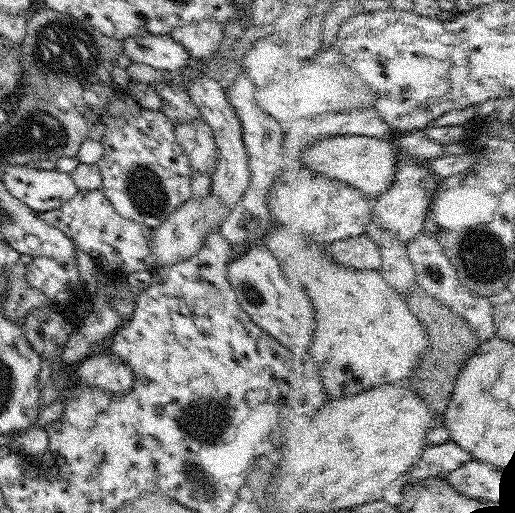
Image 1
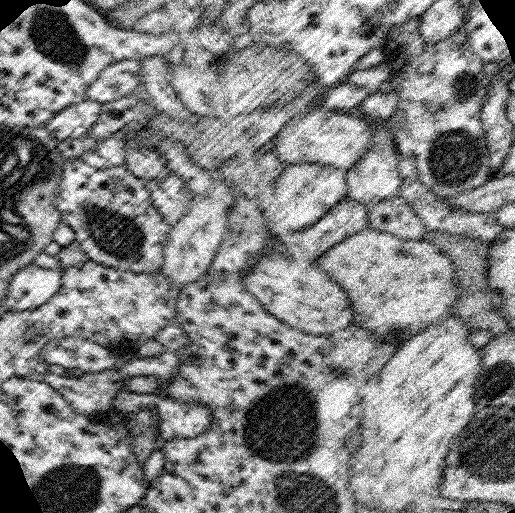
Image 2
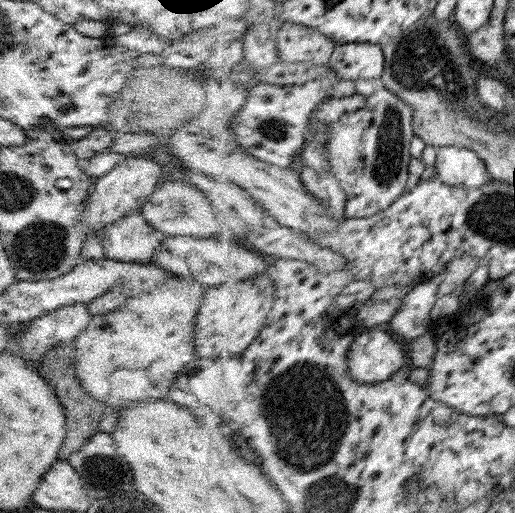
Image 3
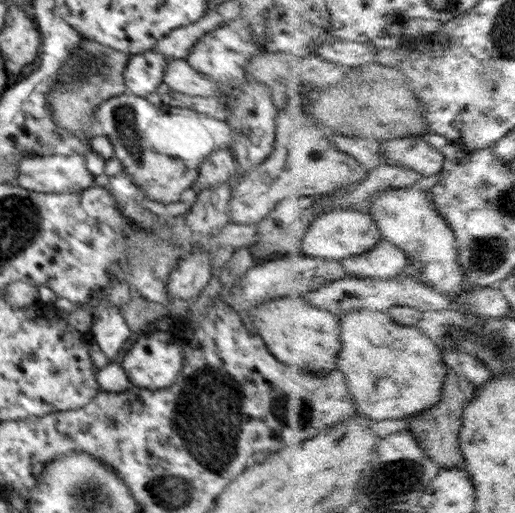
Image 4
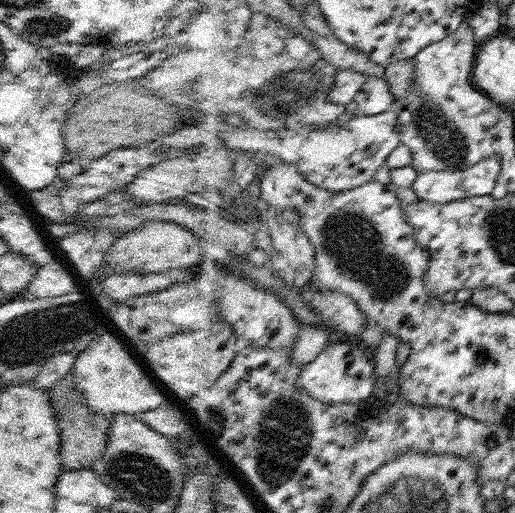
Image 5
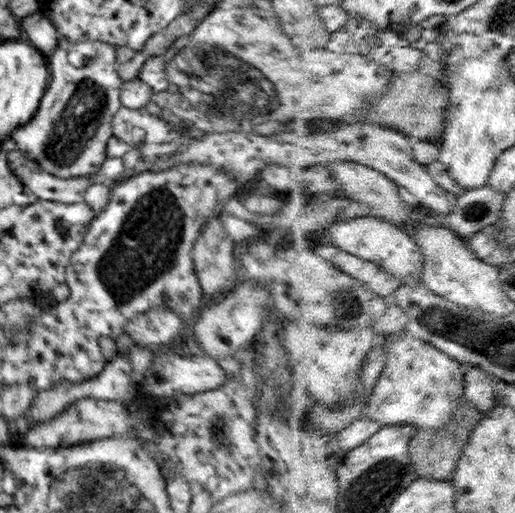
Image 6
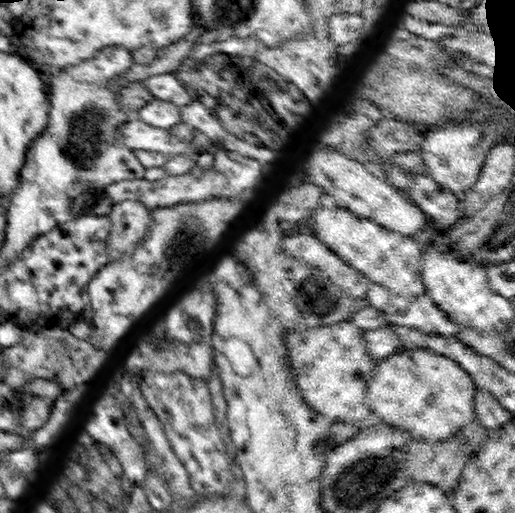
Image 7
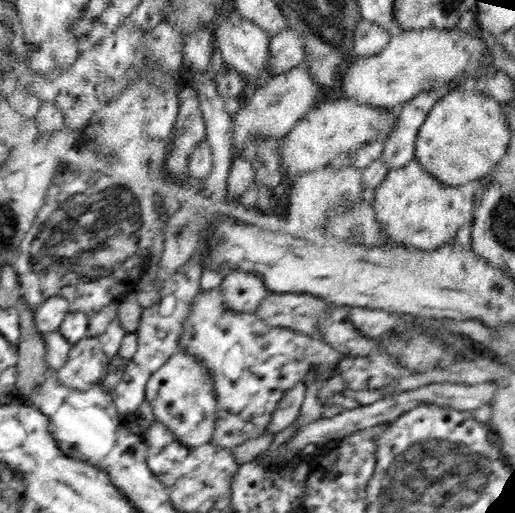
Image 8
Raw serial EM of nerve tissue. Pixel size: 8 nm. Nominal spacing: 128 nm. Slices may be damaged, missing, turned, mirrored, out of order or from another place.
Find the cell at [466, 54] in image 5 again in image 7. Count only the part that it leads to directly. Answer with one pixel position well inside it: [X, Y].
[82, 153]

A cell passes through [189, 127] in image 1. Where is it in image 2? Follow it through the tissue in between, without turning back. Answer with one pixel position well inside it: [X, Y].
[173, 198]

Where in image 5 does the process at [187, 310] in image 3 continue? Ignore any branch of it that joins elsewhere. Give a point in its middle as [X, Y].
[123, 371]

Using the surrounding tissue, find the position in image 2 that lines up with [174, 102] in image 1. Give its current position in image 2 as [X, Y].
[112, 149]

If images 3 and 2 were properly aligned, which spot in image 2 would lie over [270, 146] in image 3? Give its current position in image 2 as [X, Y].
[205, 159]

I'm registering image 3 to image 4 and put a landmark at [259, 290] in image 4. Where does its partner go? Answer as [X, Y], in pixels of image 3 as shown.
[262, 283]

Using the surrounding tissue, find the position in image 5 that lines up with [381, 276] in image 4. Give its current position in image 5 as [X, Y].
[119, 287]

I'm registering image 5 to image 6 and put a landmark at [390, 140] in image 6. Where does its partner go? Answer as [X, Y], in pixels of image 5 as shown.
[115, 155]

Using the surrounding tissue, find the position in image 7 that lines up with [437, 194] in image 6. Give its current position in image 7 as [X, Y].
[422, 182]

